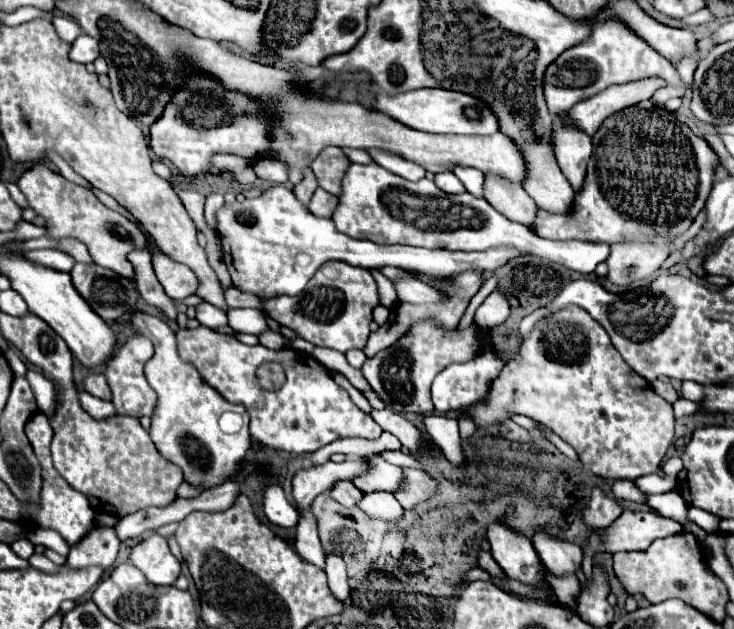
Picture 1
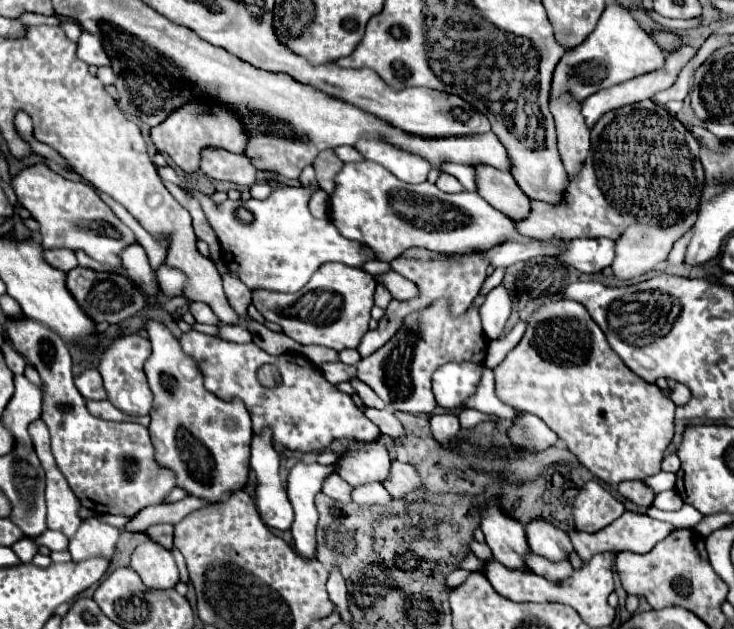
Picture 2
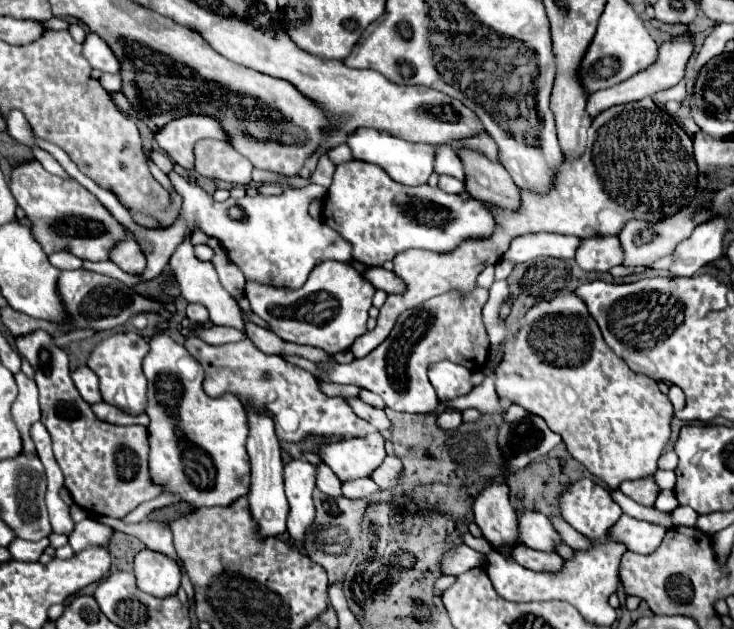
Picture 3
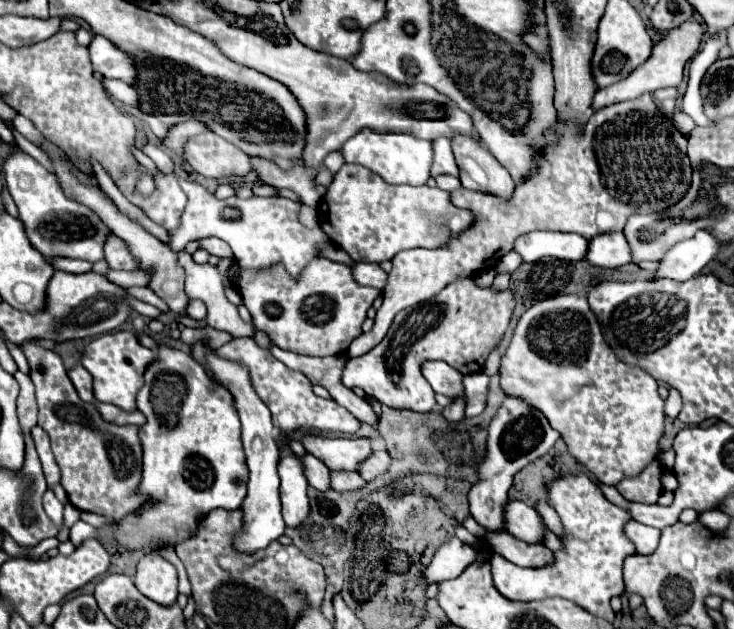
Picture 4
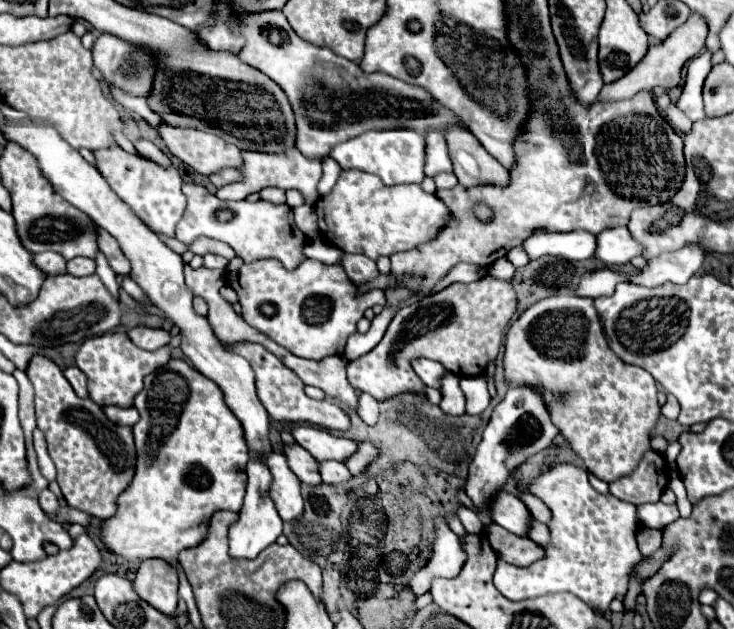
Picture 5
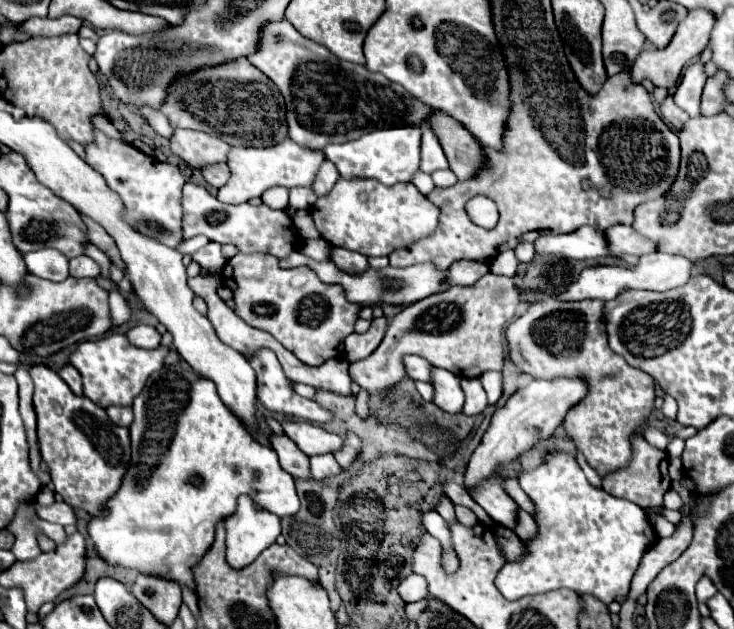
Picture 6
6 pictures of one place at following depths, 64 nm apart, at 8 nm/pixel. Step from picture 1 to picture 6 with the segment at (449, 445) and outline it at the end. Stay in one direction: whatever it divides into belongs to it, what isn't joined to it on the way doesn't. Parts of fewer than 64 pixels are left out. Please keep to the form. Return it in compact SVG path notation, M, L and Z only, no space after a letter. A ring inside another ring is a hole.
M432 368L430 384L434 386L434 398L432 402L442 408L444 412L458 414L464 406L464 392L460 388L460 378L444 368Z

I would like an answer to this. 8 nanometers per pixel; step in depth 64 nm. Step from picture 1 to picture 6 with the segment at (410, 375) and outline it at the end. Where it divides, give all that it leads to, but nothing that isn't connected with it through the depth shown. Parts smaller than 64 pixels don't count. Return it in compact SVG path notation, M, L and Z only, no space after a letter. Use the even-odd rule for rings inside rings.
M488 272L472 286L452 286L448 292L430 296L398 312L382 340L368 358L350 364L350 376L368 392L398 384L406 372L400 366L404 354L418 354L432 365L457 376L478 378L486 370L502 370L506 352L506 326L516 314L516 288L512 278Z

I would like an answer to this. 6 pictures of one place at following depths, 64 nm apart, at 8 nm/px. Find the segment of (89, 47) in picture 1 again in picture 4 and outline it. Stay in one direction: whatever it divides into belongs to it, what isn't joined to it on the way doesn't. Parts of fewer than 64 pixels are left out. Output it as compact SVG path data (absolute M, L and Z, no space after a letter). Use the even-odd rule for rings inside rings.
M94 36L88 50L94 70L100 72L104 78L118 78L128 86L138 82L134 58L128 56L128 52L120 50L116 44L112 44L108 38Z

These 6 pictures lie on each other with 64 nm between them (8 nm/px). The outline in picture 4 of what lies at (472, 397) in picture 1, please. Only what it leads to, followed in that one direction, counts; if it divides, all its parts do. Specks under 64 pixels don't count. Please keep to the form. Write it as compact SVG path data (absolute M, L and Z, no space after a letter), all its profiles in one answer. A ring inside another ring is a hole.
M432 360L422 362L422 376L430 382L434 392L438 394L444 394L444 396L464 394L462 374L444 362L432 362Z

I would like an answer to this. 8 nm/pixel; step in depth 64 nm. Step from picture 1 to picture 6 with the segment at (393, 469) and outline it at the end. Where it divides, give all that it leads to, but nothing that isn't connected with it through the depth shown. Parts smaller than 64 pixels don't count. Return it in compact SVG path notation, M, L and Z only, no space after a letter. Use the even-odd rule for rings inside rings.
M282 420L282 430L288 438L292 438L292 442L296 442L296 446L308 454L308 456L316 456L316 454L326 454L326 452L334 452L342 446L342 438L338 434L330 434L320 426L314 426L310 422L294 422L294 420Z

